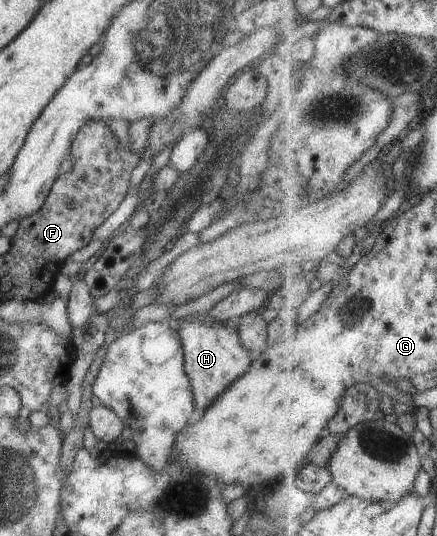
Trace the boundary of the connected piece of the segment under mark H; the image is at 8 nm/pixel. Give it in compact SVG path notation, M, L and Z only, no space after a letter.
M193 313L176 326L183 350L183 369L188 377L197 412L202 412L226 387L248 370L253 356L240 344L237 327L215 321L208 314Z

